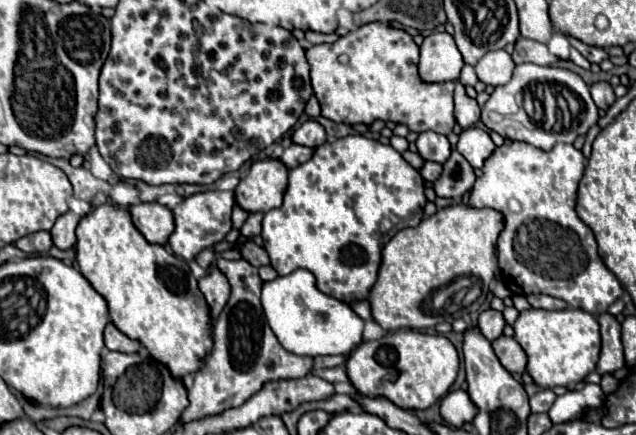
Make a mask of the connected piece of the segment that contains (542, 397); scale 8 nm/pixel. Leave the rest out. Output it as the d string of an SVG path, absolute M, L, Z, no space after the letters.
M552 389L538 391L534 397L530 397L532 413L546 413L550 409L550 405L554 403L554 399L556 399L556 393Z

